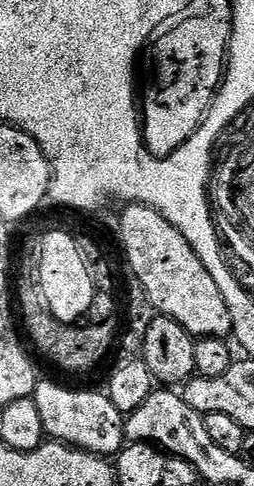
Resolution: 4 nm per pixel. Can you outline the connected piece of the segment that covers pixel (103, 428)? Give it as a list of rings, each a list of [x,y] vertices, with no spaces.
[[[39,379],[32,399],[40,410],[44,430],[51,441],[81,448],[103,458],[117,457],[127,443],[124,413],[116,410],[109,395],[102,392],[73,392],[54,380]]]

